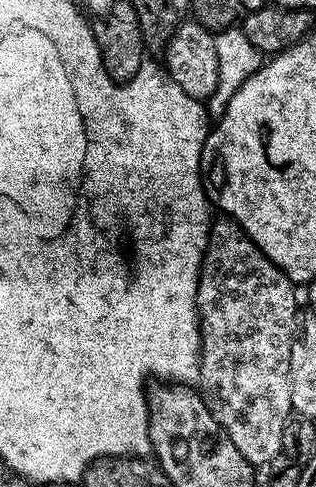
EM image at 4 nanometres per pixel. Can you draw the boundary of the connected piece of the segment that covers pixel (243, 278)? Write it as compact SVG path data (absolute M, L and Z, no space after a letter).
M225 216L219 217L210 227L210 242L206 246L206 254L202 257L202 271L198 277L198 320L202 324L202 363L200 364L200 390L206 399L207 406L214 414L214 419L221 424L226 435L240 448L240 456L248 460L250 465L255 468L265 467L277 454L283 453L282 441L285 440L288 433L288 423L292 418L290 409L290 377L288 376L288 356L292 352L292 340L294 339L294 328L296 319L300 313L298 298L294 295L296 290L295 283L260 248L251 238L247 238L238 227L233 218Z

